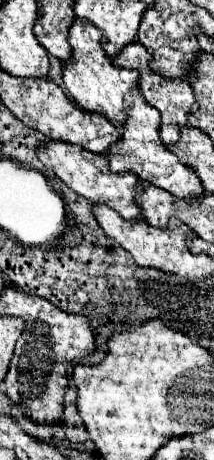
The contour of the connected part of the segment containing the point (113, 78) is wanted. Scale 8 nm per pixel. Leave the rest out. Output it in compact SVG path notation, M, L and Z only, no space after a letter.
M76 17L76 21L72 23L72 29L68 31L68 43L72 47L72 61L64 63L62 79L64 79L68 95L82 109L102 113L106 119L120 125L126 117L122 111L122 103L124 103L122 99L128 91L138 89L138 71L112 65L100 45L100 37L102 37L100 29L96 29L90 21Z

